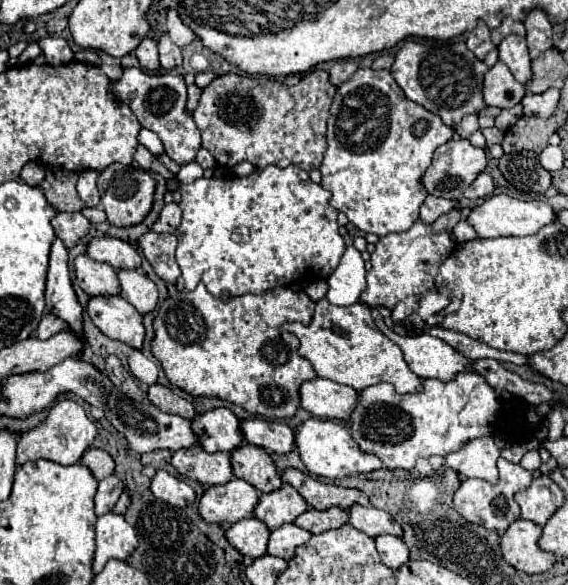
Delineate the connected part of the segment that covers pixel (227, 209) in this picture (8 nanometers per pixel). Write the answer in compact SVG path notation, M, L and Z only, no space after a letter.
M266 166L244 178L200 178L194 184L180 186L178 190L182 194L182 222L178 226L176 262L182 276L176 282L176 290L180 292L194 290L204 282L208 292L214 296L220 296L224 290L232 296L240 296L248 292L264 294L266 290L302 284L312 278L326 280L346 250L346 242L340 236L336 222L338 210L330 206L330 192L320 184L314 184L308 172L298 166Z

